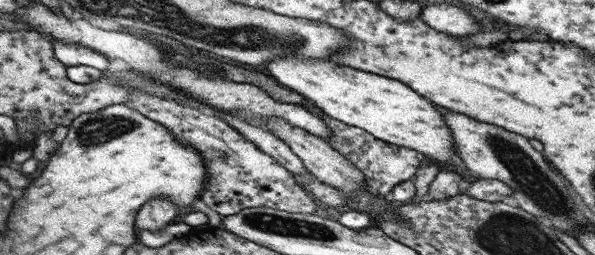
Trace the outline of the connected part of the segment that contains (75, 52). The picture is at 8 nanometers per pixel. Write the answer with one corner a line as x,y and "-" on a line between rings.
48,38
47,40
53,49
54,58
65,67
89,66
100,72
107,70
109,60
105,55
91,48
82,48
77,44
64,44
55,38

